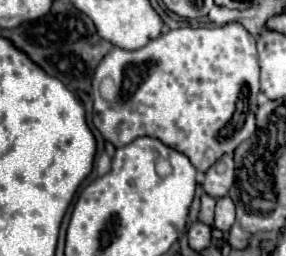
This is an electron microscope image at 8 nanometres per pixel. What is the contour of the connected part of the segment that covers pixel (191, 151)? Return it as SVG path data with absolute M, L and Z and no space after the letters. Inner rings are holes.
M230 22L216 28L176 28L158 36L156 40L150 40L146 46L134 52L114 48L100 60L92 78L92 122L116 148L122 148L140 136L152 136L188 156L198 172L206 172L220 156L232 154L244 140L254 134L256 124L252 106L256 106L260 92L258 74L260 68L256 60L256 40L240 22ZM102 78L110 78L118 88L114 100L102 98Z

